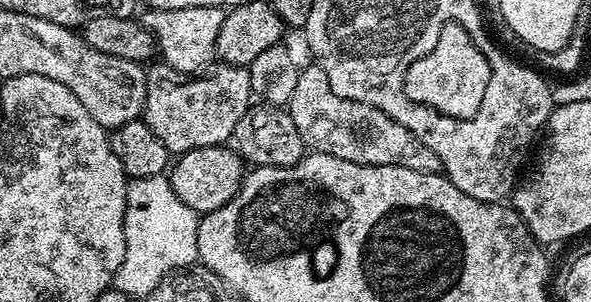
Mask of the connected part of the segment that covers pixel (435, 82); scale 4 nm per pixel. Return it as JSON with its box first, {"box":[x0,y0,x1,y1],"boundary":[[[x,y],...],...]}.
{"box":[403,22,491,120],"boundary":[[[449,22],[442,28],[433,50],[410,64],[403,85],[405,94],[413,102],[427,105],[447,117],[464,120],[477,114],[490,81],[491,67],[483,52],[459,23]]]}

